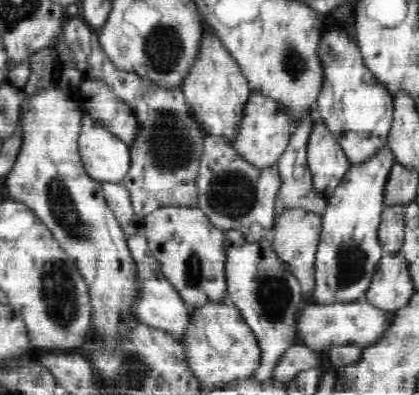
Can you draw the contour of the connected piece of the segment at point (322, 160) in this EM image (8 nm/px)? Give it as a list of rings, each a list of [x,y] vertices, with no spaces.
[[[319,117],[310,131],[306,159],[314,189],[327,199],[332,197],[334,190],[352,166],[334,134]]]

